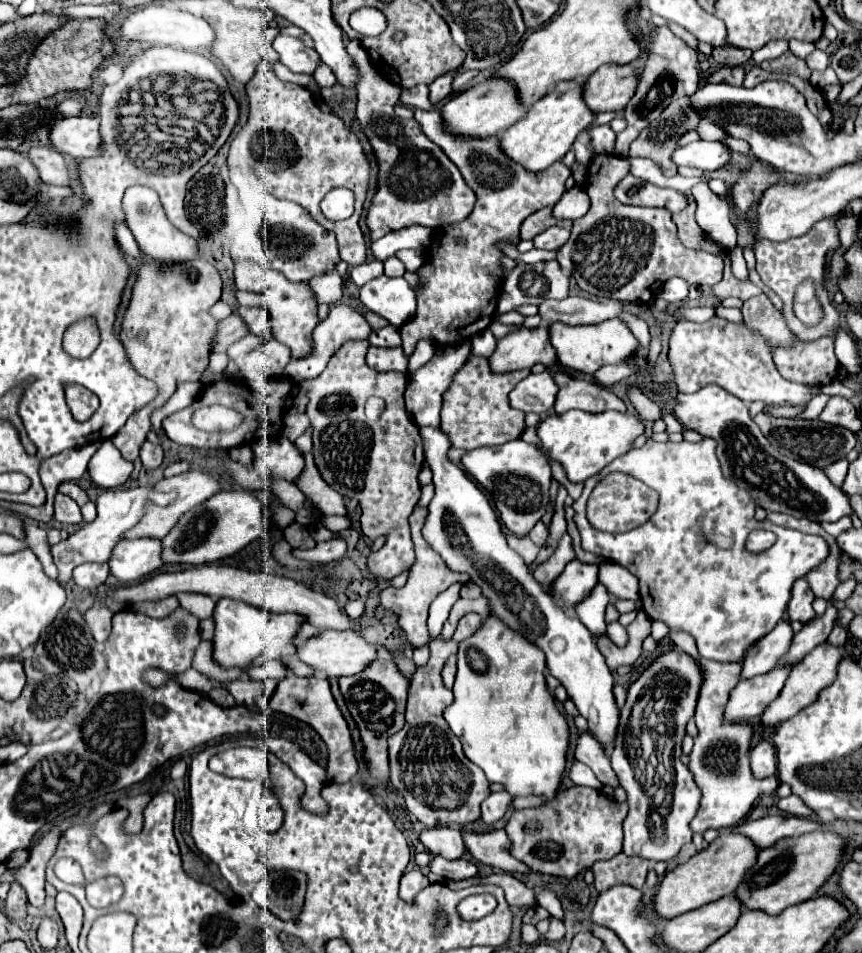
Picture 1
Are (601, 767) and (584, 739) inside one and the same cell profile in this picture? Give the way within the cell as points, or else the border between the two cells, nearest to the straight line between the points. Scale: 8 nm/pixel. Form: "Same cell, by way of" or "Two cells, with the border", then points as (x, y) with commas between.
Same cell, by way of (591, 755)

